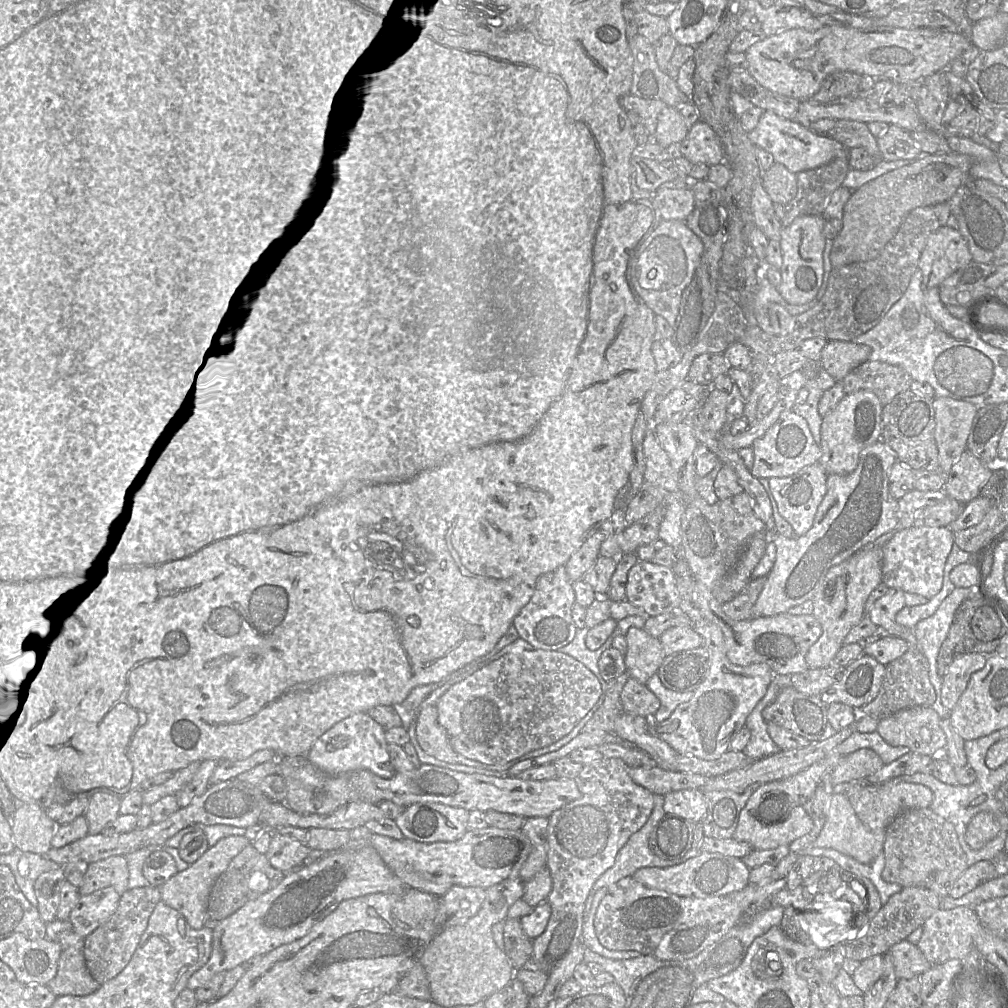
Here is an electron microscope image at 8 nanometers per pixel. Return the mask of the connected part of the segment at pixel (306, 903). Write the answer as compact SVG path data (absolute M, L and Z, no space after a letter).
M364 825L349 830L349 845L337 851L325 853L319 859L304 864L287 873L272 890L244 904L213 928L212 950L206 964L189 979L187 988L195 991L219 972L227 972L253 956L263 956L271 950L303 937L317 922L324 919L344 900L374 893L398 893L406 886L385 864L378 852L368 844L371 833Z

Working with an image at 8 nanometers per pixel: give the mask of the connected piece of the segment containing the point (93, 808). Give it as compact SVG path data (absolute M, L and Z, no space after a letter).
M97 792L89 799L84 816L88 821L90 834L98 834L106 824L119 816L121 798L110 793Z

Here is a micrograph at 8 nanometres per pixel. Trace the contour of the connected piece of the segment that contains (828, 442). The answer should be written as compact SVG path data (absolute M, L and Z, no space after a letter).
M859 390L846 394L837 406L822 417L820 448L822 455L818 462L827 474L847 475L855 470L860 452L881 440L881 413L883 406L878 397L870 390Z

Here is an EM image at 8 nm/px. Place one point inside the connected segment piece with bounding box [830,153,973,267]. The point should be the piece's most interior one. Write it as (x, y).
(873, 214)

